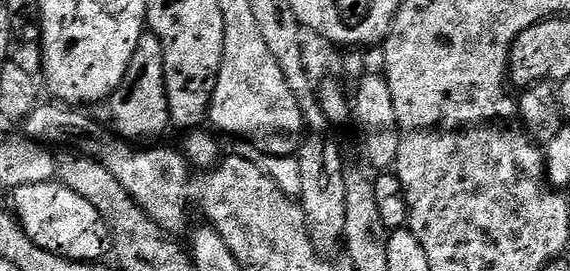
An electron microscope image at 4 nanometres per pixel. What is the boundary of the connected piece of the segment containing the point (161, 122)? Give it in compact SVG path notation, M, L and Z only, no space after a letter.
M146 33L139 37L131 65L127 65L127 73L123 73L123 81L109 96L107 106L113 118L112 130L126 141L157 141L165 130L170 130L169 102L165 88L165 43L159 41L157 35Z

